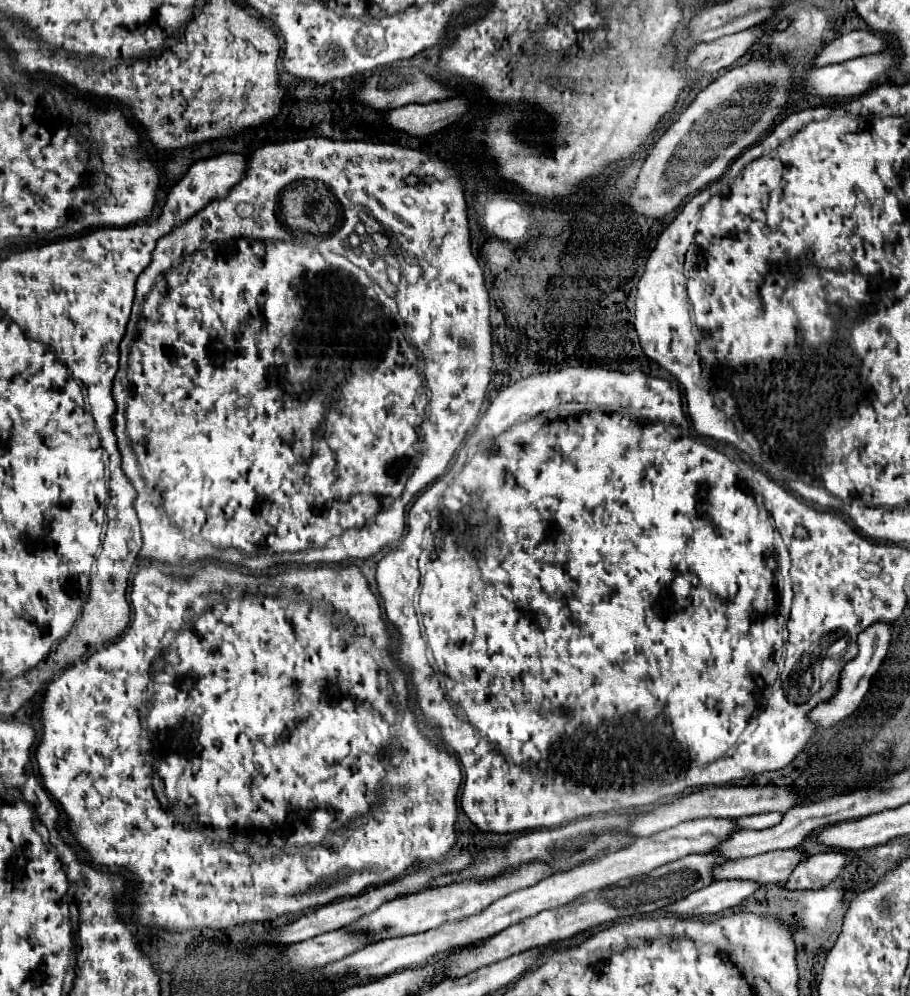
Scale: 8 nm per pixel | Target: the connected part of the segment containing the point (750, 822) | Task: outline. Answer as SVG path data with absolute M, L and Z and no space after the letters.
M770 812L770 814L754 814L754 816L744 816L744 818L738 818L738 826L742 830L764 830L764 828L772 828L776 826L778 822L782 820L782 814L780 812Z

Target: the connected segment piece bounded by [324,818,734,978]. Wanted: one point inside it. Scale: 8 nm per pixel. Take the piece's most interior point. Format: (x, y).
(701, 835)

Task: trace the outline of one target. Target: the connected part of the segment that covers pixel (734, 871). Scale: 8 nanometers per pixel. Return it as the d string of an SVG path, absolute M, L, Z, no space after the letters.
M790 848L790 850L774 850L768 854L758 854L754 858L738 858L732 862L726 862L718 868L714 868L716 880L754 880L758 884L768 882L780 882L784 884L786 878L790 878L794 866L798 862L804 862L808 856L802 850Z

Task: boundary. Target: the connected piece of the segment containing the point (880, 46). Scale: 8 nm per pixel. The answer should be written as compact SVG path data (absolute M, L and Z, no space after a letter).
M848 32L838 36L836 40L828 42L818 56L814 58L812 66L826 66L826 64L840 64L852 58L860 58L860 56L868 56L868 54L878 54L886 48L886 44L882 42L882 38L878 38L872 32Z

